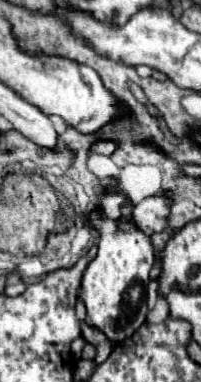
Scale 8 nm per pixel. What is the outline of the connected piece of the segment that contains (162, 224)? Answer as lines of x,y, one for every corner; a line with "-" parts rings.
157,194
141,200
133,208
133,220
139,230
149,236
155,232
163,232
167,228
167,216
171,214
171,196

